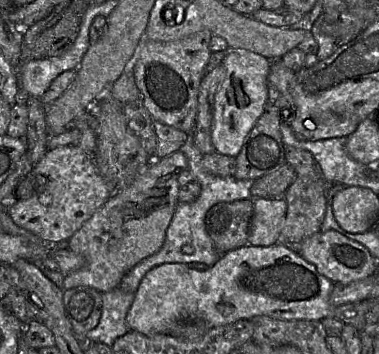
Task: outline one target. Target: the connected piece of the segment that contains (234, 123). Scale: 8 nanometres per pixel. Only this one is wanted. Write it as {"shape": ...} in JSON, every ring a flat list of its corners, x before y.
{"shape":[[229,50,222,65,225,78,214,99,211,139,215,152,236,157,247,135,264,111,268,100,268,75,271,60,248,50]]}

